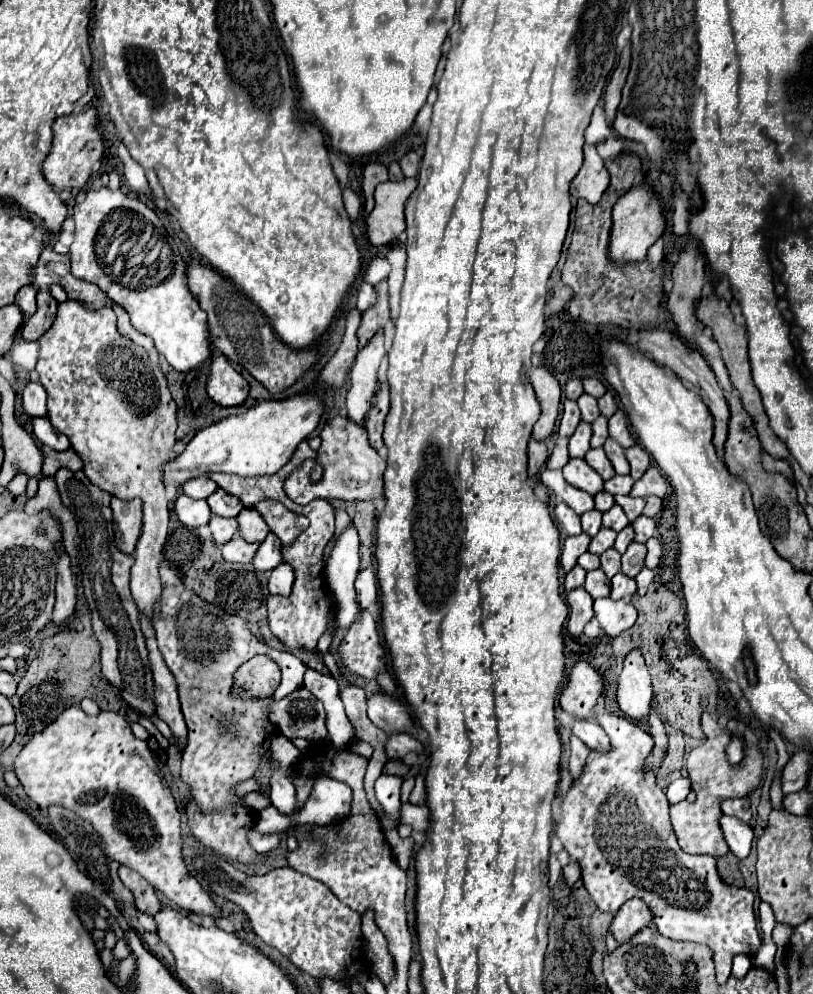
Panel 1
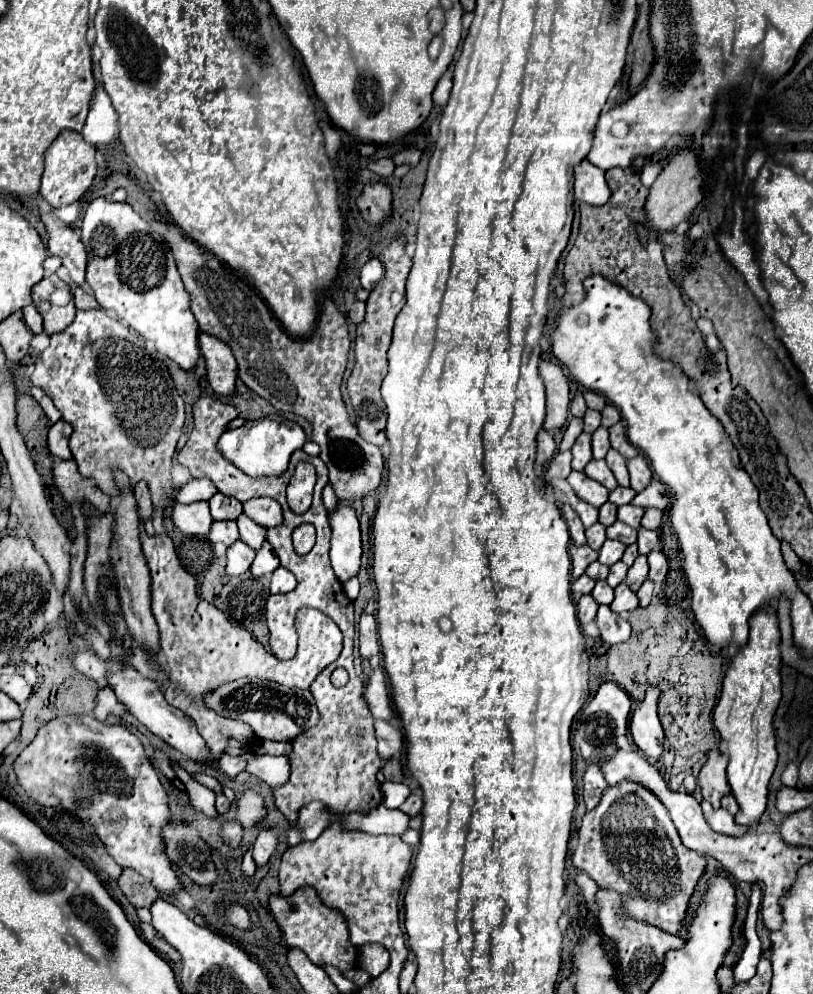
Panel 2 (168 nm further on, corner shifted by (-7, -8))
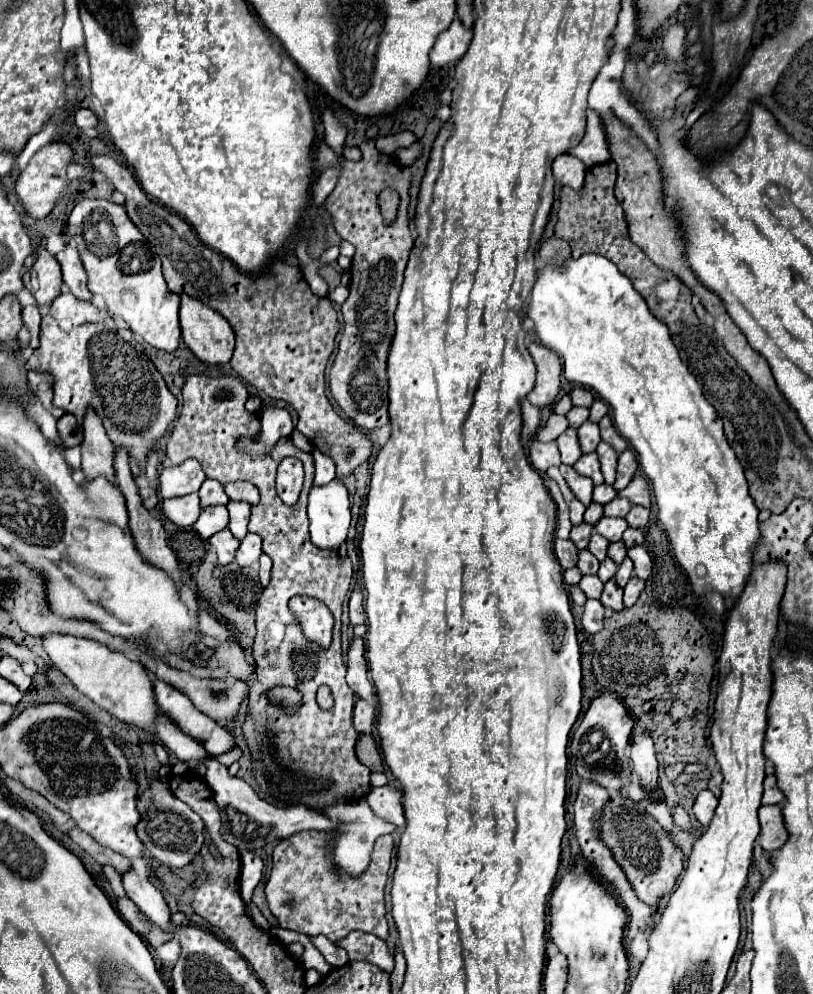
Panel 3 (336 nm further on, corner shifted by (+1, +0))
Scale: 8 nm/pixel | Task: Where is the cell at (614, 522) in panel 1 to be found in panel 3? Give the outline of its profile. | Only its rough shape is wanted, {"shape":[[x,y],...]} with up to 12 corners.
{"shape":[[600,518],[596,532],[618,542],[628,528],[624,518]]}

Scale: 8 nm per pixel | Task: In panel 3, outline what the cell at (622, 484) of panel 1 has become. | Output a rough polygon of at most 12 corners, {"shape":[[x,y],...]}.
{"shape":[[608,484],[594,486],[594,502],[608,504],[616,490]]}

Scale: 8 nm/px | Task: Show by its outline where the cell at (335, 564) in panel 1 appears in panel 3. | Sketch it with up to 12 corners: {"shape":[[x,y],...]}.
{"shape":[[312,486],[312,544],[338,550],[350,528],[346,486]]}

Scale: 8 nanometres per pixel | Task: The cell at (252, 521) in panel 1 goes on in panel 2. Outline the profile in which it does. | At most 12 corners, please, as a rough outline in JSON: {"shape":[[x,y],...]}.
{"shape":[[246,514],[236,522],[240,540],[260,550],[266,542],[266,528],[252,522]]}

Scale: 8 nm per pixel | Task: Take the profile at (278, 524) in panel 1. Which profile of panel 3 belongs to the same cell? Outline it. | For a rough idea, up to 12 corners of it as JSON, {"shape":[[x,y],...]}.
{"shape":[[228,482],[224,490],[230,500],[258,504],[256,486],[250,482]]}

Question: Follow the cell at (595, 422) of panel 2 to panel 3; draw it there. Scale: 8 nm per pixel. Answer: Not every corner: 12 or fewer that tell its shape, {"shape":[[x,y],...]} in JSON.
{"shape":[[572,408],[568,426],[580,428],[588,420],[588,408]]}

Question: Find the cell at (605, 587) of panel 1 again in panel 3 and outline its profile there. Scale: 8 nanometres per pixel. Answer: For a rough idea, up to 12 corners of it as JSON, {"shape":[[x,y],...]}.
{"shape":[[582,576],[578,586],[588,598],[600,598],[598,576]]}

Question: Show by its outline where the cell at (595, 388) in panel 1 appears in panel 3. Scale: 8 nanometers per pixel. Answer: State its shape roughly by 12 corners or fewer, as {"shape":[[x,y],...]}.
{"shape":[[586,388],[570,392],[572,406],[590,408],[594,402],[592,392]]}

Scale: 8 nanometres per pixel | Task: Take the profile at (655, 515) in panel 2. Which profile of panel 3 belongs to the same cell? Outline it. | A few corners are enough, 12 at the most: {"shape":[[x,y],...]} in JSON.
{"shape":[[632,506],[626,522],[632,528],[648,524],[650,510]]}

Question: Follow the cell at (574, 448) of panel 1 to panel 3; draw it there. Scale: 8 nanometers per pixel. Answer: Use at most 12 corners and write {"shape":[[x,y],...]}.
{"shape":[[568,428],[556,444],[562,464],[574,464],[580,444],[574,428]]}

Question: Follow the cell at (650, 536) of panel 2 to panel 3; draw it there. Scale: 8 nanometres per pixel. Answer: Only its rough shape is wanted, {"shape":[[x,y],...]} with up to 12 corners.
{"shape":[[638,528],[622,534],[626,548],[642,544],[644,534]]}

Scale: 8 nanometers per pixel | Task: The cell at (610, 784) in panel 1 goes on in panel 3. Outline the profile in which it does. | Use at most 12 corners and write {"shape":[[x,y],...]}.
{"shape":[[622,794],[602,840],[650,906],[684,870],[680,848]]}

